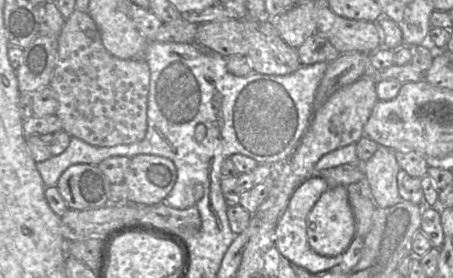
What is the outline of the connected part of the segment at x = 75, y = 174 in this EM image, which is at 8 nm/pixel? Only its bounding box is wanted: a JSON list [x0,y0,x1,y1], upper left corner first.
[56,164,111,210]

